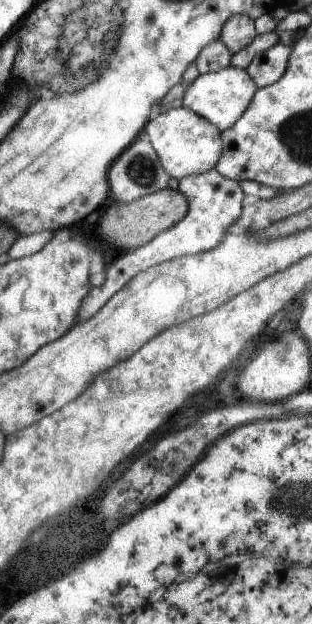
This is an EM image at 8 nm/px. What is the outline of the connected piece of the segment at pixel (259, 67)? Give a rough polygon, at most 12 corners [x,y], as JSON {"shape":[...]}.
{"shape":[[277,42],[253,57],[245,71],[258,88],[283,75],[293,43]]}

